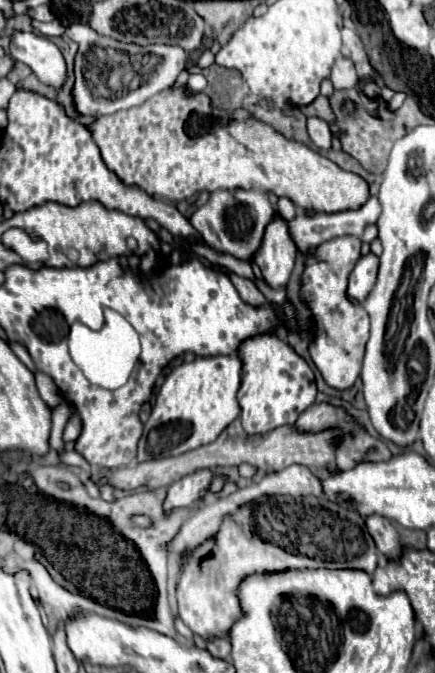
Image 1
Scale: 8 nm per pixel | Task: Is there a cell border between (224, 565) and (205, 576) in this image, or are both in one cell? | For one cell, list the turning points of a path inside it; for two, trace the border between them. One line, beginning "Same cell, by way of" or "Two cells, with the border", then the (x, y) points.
Same cell, by way of (215, 571)

